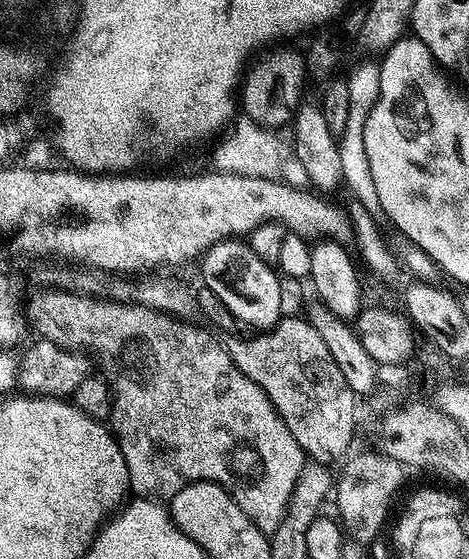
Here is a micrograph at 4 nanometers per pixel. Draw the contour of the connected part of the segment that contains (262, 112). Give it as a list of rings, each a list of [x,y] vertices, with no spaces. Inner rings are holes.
[[[271,48],[268,52],[262,52],[246,65],[242,73],[242,111],[252,120],[273,130],[279,126],[277,124],[283,124],[286,120],[288,123],[301,102],[299,94],[303,90],[303,78],[305,79],[304,53],[295,48]]]

